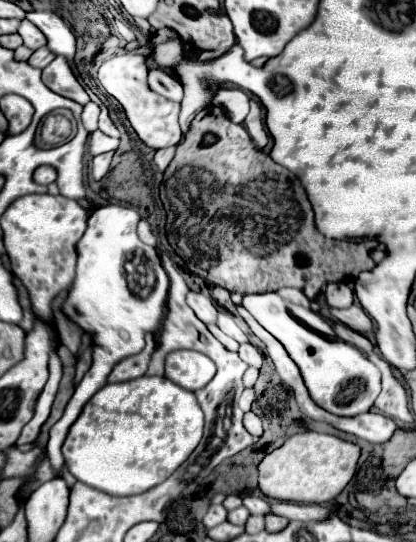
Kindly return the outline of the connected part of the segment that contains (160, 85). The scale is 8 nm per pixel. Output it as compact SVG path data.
M163 67L149 69L149 87L155 93L159 93L171 101L181 101L181 97L183 97L181 83L177 81L177 77L171 71L167 71Z

